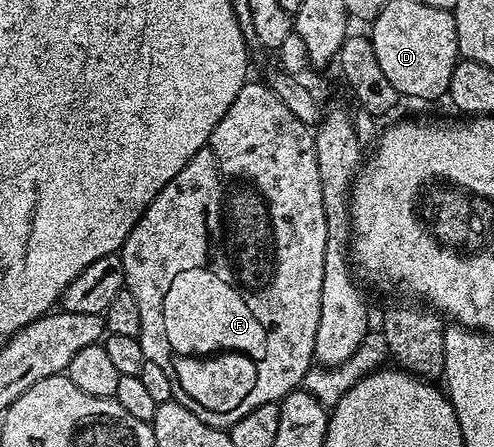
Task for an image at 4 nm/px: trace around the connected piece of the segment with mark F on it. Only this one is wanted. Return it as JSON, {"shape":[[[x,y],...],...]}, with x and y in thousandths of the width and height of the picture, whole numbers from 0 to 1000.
{"shape":[[[502,181],[486,199],[478,226],[470,226],[462,253],[453,253],[453,262],[445,262],[437,289],[429,289],[421,315],[403,333],[397,351],[389,351],[389,360],[381,360],[381,369],[372,369],[372,378],[364,378],[364,387],[356,387],[356,396],[348,396],[348,405],[340,405],[340,414],[332,414],[332,423],[324,423],[324,432],[296,461],[294,477],[279,488],[279,501],[267,512],[267,521],[259,521],[243,564],[251,584],[253,649],[263,651],[267,664],[275,664],[275,682],[283,682],[287,779],[298,805],[324,817],[324,826],[332,826],[332,834],[340,834],[340,843],[352,855],[352,893],[356,899],[372,906],[372,915],[397,924],[397,933],[405,933],[405,942],[413,942],[431,955],[462,960],[478,942],[486,942],[486,933],[494,933],[494,924],[510,924],[510,915],[526,915],[526,906],[561,904],[583,877],[613,864],[619,837],[628,832],[636,812],[640,727],[648,727],[648,638],[656,638],[656,548],[662,539],[664,503],[656,485],[656,441],[652,438],[652,416],[648,414],[648,378],[640,360],[640,324],[636,322],[630,286],[611,277],[607,264],[599,262],[599,255],[591,253],[591,246],[583,244],[583,237],[575,235],[573,226],[567,226],[567,217],[536,183],[514,186],[514,181]]]}

